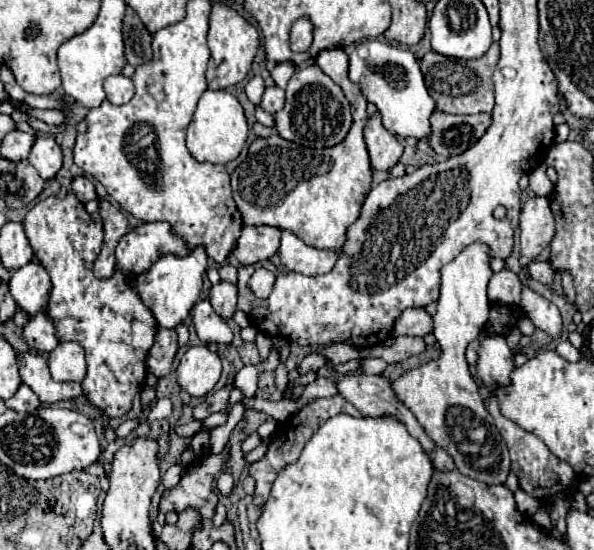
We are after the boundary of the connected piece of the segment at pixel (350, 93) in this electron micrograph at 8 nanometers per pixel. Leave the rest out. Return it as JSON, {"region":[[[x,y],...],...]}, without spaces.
{"region":[[[342,48],[322,50],[316,64],[344,90],[350,102],[354,122],[348,136],[340,144],[322,150],[298,146],[282,140],[278,134],[270,138],[256,138],[248,148],[246,160],[232,174],[232,190],[244,224],[266,224],[290,230],[308,246],[338,252],[344,244],[346,228],[360,216],[362,202],[372,182],[372,168],[362,136],[368,120],[366,98],[360,88],[348,80],[348,56]]]}

